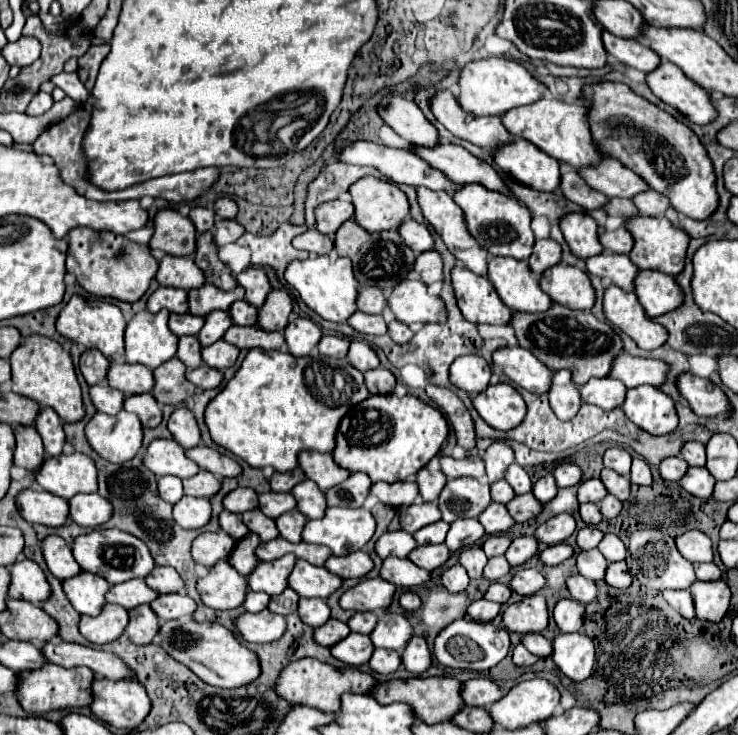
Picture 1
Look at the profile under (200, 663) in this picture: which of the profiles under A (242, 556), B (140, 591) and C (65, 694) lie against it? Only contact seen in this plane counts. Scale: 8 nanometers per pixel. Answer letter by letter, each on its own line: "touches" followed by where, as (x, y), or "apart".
A: apart
B: apart
C: apart

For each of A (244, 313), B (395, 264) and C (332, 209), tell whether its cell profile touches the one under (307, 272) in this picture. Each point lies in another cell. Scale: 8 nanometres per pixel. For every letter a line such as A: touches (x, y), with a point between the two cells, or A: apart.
A: apart
B: touches (352, 266)
C: apart

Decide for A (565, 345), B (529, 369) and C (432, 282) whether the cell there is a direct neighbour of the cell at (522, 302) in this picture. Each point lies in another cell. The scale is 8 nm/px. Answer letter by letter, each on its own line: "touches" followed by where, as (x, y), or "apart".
A: touches (533, 311)
B: apart
C: apart

